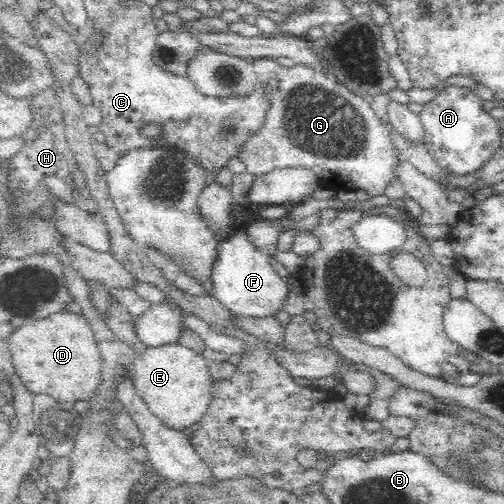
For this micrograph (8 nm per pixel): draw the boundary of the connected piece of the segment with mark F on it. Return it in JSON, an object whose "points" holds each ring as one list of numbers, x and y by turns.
{"points":[[245,229,220,241,220,256,213,268,215,299,240,317,268,318,285,310,292,289,269,263,269,256,259,253,246,237]]}

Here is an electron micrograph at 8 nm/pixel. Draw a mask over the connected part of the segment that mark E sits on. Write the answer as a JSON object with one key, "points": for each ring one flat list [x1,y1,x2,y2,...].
{"points":[[181,343,150,347,132,362,134,384,138,394,146,401,150,412,166,428,178,432,200,424,212,402,213,379,207,360,193,353]]}

